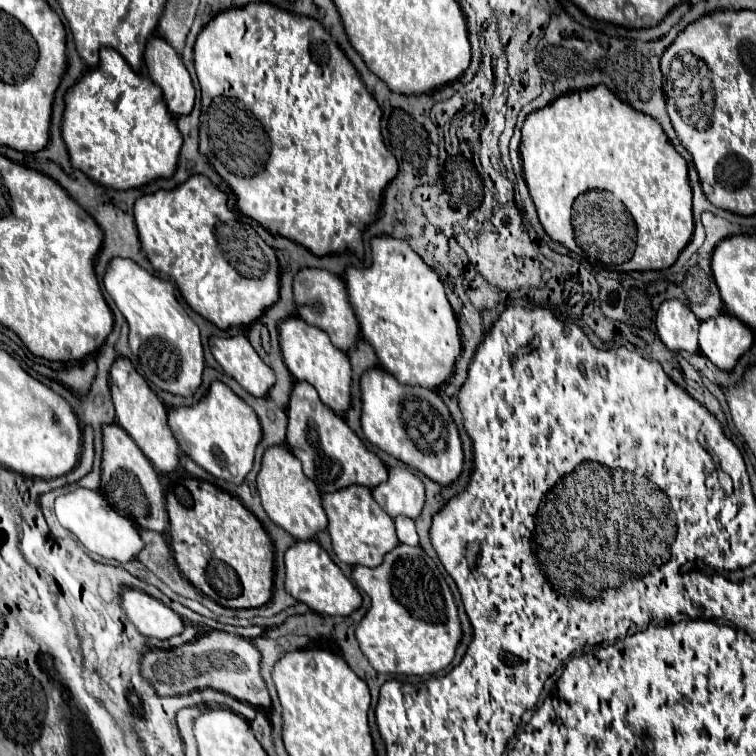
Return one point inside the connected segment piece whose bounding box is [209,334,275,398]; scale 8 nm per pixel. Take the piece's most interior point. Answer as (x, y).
(236, 355)

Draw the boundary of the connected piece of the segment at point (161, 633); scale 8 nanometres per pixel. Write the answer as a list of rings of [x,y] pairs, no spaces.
[[[125,590],[121,596],[121,606],[127,612],[131,624],[149,638],[169,640],[171,636],[177,636],[183,632],[185,622],[179,618],[177,612],[173,612],[169,606],[165,606],[161,600],[139,592],[139,590]]]

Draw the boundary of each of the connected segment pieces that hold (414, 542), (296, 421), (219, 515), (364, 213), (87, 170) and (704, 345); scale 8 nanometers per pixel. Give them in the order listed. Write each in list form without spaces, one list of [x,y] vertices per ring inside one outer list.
[[[397,516],[397,518],[395,518],[395,528],[397,528],[397,538],[399,538],[399,542],[409,544],[409,546],[419,546],[415,522],[413,522],[411,518]]]
[[[295,382],[287,416],[287,444],[301,460],[305,476],[311,478],[323,494],[347,488],[351,484],[375,488],[387,480],[387,466],[363,444],[363,440],[347,426],[341,416],[331,412],[321,402],[317,390],[311,384]]]
[[[189,478],[183,480],[183,486],[191,494],[193,500],[191,506],[181,504],[173,488],[167,492],[171,548],[175,552],[175,560],[183,576],[205,596],[209,596],[211,600],[225,608],[257,608],[267,604],[273,592],[273,542],[269,534],[263,530],[263,524],[235,496],[219,490],[217,486],[205,480]]]
[[[255,2],[245,8],[231,8],[225,14],[217,14],[213,22],[209,22],[195,42],[195,70],[201,84],[201,144],[199,150],[209,158],[211,166],[219,172],[221,178],[233,188],[237,196],[237,206],[243,214],[257,220],[265,230],[271,234],[285,236],[301,246],[305,246],[315,256],[325,254],[339,254],[345,250],[355,252],[363,260],[363,232],[373,220],[379,216],[383,190],[385,186],[397,176],[397,160],[383,144],[381,136],[381,106],[377,100],[367,92],[365,84],[361,82],[357,70],[349,60],[345,60],[343,50],[337,46],[337,42],[331,38],[331,34],[323,28],[323,24],[315,18],[293,14],[287,10],[281,10],[269,2]]]
[[[101,48],[99,66],[89,70],[69,90],[61,130],[73,166],[77,166],[77,170],[93,178],[97,184],[115,190],[139,188],[157,178],[171,178],[177,168],[177,158],[183,144],[181,132],[177,130],[177,120],[167,110],[159,86],[153,84],[153,80],[135,74],[125,58],[113,48]]]
[[[719,314],[699,326],[701,354],[725,372],[735,368],[737,360],[753,346],[753,340],[753,330],[731,314]]]

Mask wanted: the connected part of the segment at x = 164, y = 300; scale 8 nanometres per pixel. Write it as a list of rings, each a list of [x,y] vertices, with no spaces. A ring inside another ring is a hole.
[[[115,258],[109,264],[103,284],[127,318],[129,346],[139,360],[145,378],[169,394],[185,398],[193,396],[203,380],[203,346],[199,328],[179,304],[173,284],[149,274],[137,262],[129,262],[125,258]]]

